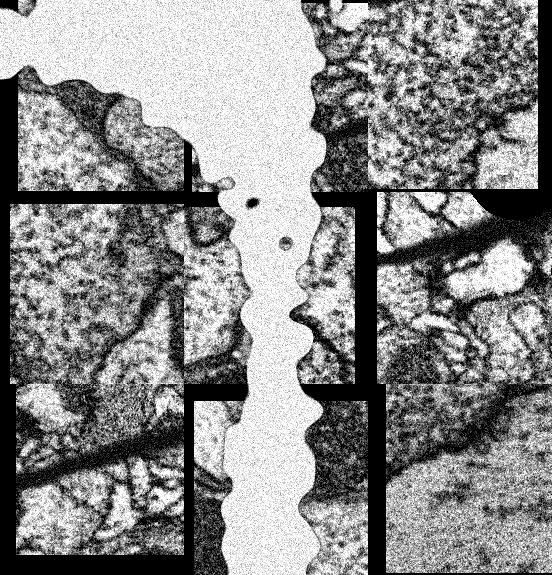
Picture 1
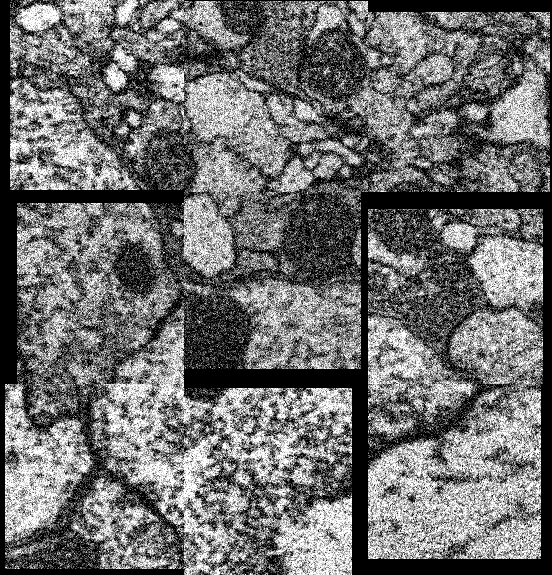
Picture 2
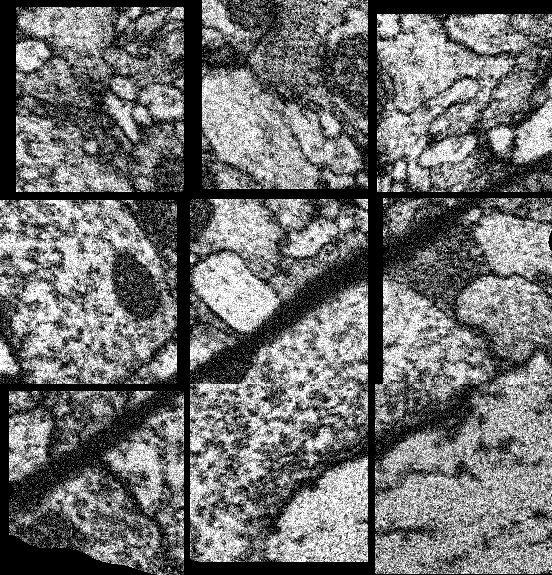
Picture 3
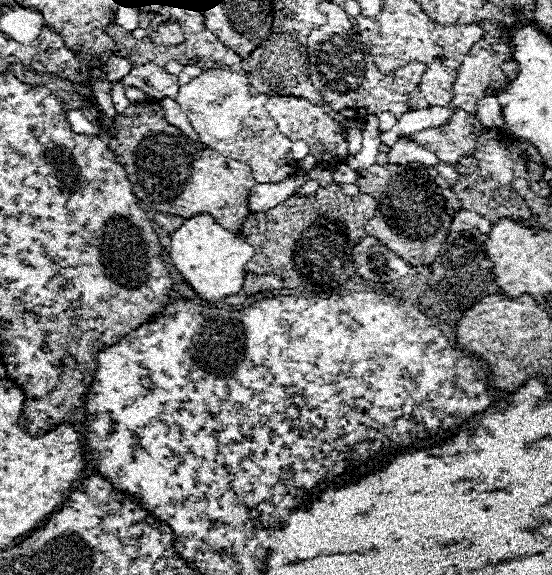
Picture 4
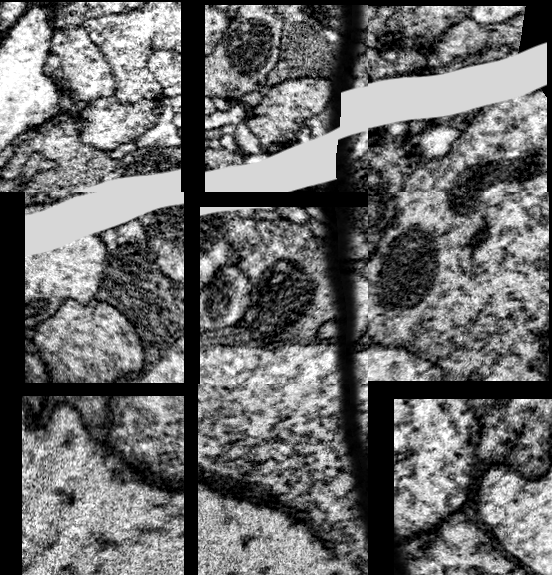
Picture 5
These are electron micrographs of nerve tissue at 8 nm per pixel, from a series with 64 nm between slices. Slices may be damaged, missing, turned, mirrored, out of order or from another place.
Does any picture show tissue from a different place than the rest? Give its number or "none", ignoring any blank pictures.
none

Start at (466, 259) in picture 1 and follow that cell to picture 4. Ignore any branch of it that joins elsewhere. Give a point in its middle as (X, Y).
(489, 111)

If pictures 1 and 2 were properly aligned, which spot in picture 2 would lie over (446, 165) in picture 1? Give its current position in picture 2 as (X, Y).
(263, 562)

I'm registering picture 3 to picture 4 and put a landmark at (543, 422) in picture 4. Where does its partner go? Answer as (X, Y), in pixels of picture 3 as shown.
(540, 387)

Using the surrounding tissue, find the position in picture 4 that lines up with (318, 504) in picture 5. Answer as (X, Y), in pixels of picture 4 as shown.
(277, 489)

